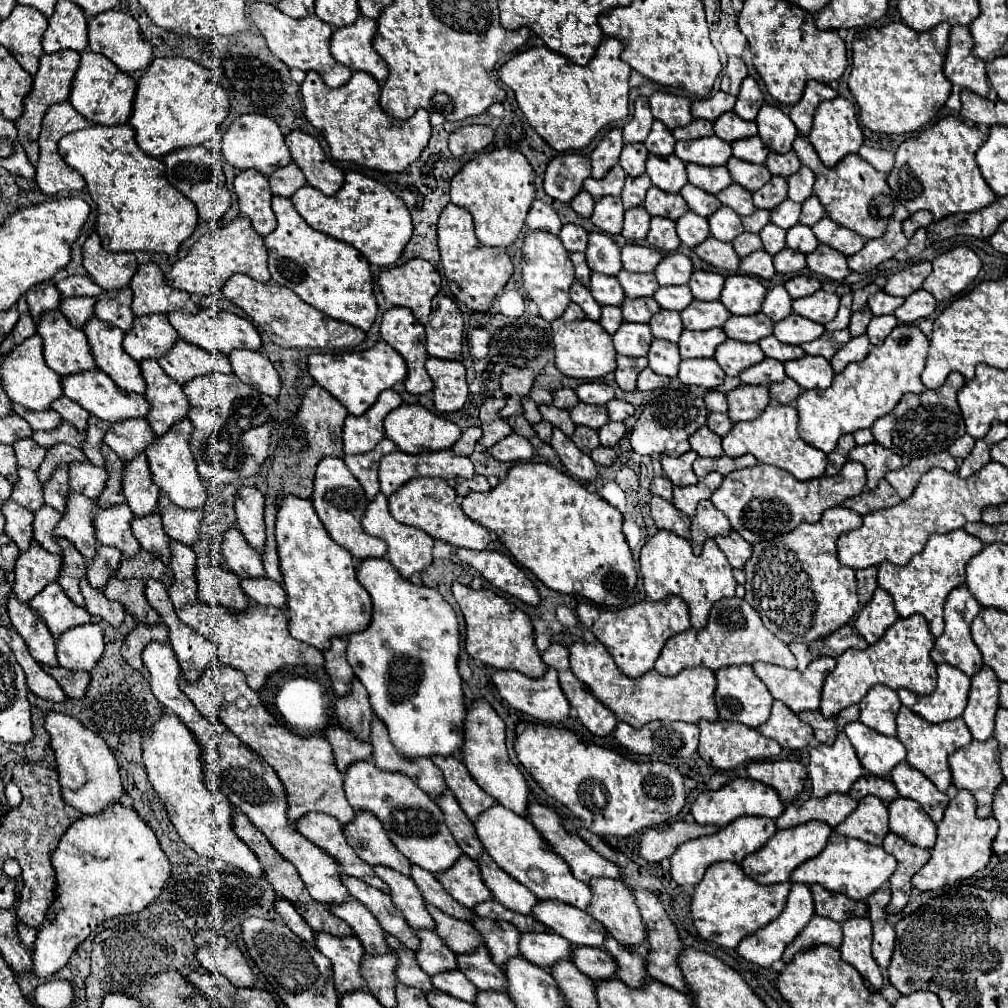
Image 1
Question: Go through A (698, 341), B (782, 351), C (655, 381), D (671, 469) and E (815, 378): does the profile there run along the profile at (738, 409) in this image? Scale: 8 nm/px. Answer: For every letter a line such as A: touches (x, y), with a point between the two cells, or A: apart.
A: apart
B: apart
C: apart
D: apart
E: apart

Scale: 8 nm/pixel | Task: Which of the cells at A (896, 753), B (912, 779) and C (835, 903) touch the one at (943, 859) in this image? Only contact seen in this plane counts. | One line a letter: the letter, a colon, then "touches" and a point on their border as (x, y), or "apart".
A: apart
B: touches (944, 812)
C: apart

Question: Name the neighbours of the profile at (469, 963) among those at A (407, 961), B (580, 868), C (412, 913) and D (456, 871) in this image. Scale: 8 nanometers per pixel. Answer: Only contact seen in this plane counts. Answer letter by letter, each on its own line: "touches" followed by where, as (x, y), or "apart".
A: apart
B: apart
C: apart
D: apart

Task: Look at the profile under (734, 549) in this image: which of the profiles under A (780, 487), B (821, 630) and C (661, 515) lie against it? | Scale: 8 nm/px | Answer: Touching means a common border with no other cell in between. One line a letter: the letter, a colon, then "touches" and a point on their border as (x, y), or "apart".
A: touches (743, 537)
B: touches (749, 557)
C: apart

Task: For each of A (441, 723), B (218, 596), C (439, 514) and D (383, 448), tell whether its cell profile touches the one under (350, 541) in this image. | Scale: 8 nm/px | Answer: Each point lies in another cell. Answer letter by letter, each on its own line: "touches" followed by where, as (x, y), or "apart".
A: touches (371, 557)
B: apart
C: apart
D: touches (355, 478)

